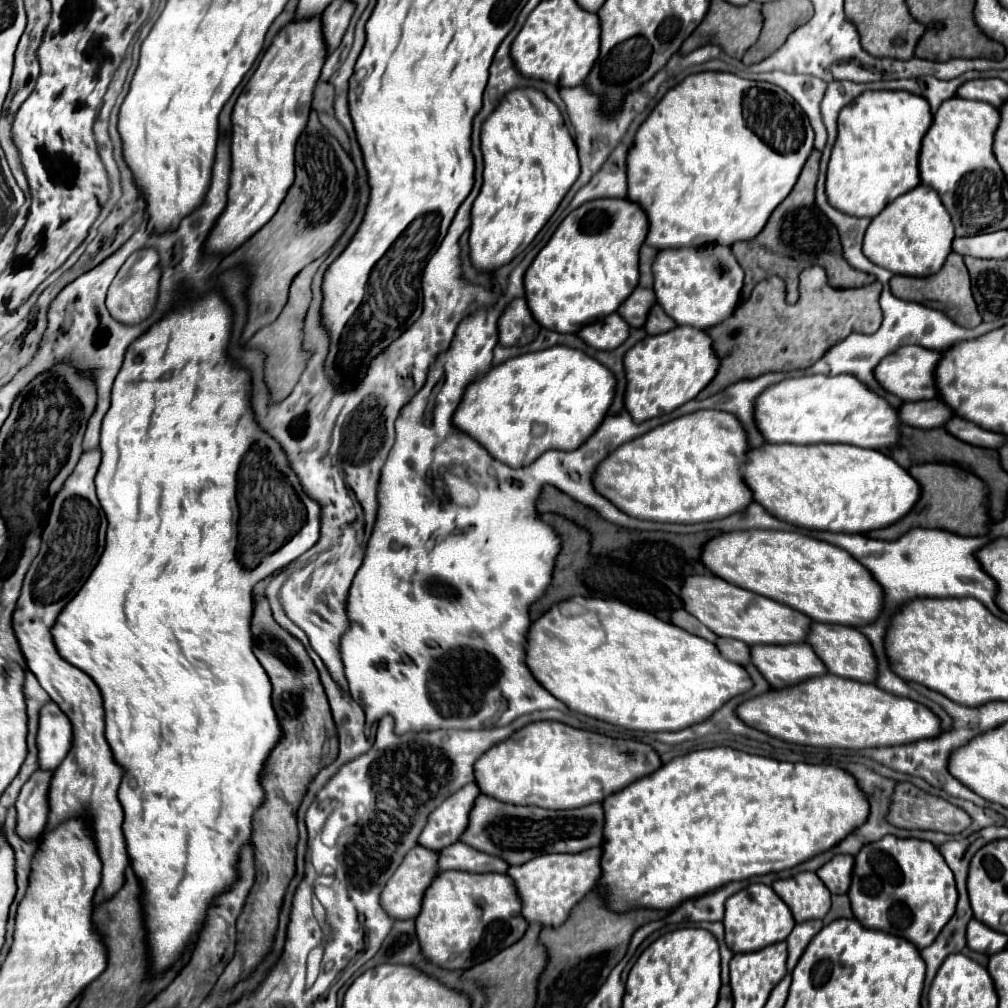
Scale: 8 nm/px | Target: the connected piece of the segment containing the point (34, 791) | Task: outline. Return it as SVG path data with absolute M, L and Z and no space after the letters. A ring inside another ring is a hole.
M37 770L29 782L21 788L17 798L17 834L23 840L37 840L41 830L47 824L49 804L47 804L47 790L51 782L51 772Z

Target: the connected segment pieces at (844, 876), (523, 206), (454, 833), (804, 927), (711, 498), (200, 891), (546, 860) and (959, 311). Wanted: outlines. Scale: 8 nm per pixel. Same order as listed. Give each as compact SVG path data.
M837 854L827 864L817 870L817 876L829 888L831 894L845 894L851 884L851 870L853 870L853 856Z
M519 88L513 90L513 94L505 94L505 100L483 122L481 150L485 170L481 192L471 210L469 256L471 264L477 270L495 272L497 268L509 264L517 254L521 254L547 224L547 220L555 214L565 194L579 178L579 158L575 142L563 122L563 116L559 114L559 108L545 94L533 88Z
M471 782L469 786L463 786L453 794L453 798L447 798L433 814L429 814L429 822L425 824L425 830L421 832L419 846L425 846L427 850L441 850L453 842L459 840L463 830L467 828L469 810L473 808L475 798L479 796L479 786Z
M809 920L803 924L795 924L795 928L791 930L791 934L787 936L787 950L789 950L789 958L787 958L787 966L789 970L795 968L797 960L801 958L803 950L807 948L809 940L823 928L821 920Z
M697 410L613 450L597 468L593 482L629 516L675 524L711 522L741 512L753 502L753 492L741 474L749 450L749 438L733 414Z
M211 292L203 300L197 300L181 310L167 314L163 320L151 326L149 332L141 334L141 338L137 338L129 346L123 368L113 384L111 408L103 418L103 456L95 478L97 498L101 502L101 508L105 510L105 518L109 518L105 550L89 582L81 586L81 590L73 596L73 602L65 606L65 610L57 616L51 628L57 652L65 658L65 662L73 664L75 668L91 676L103 694L107 742L117 764L125 770L123 782L119 786L119 802L123 804L125 812L123 834L127 854L133 872L137 874L137 878L141 878L141 882L145 882L145 926L149 926L149 946L153 946L149 954L153 954L153 970L159 972L169 970L173 962L181 958L181 950L185 950L185 942L189 942L189 938L193 938L193 944L197 946L207 922L207 908L215 902L215 898L229 892L237 882L235 876L239 876L237 866L241 848L251 842L253 834L253 814L265 804L265 788L261 786L261 774L265 772L265 762L269 760L273 746L277 746L281 736L285 736L277 712L273 710L269 676L265 676L265 668L261 666L261 662L257 662L257 656L253 654L251 590L259 580L285 568L289 562L307 552L319 540L319 506L311 498L305 498L305 510L309 518L305 520L305 530L301 530L301 534L297 534L297 538L293 538L289 546L281 546L281 550L277 550L273 558L265 558L265 562L261 562L261 566L253 566L253 570L245 570L245 566L237 562L237 498L233 510L233 488L237 494L237 462L241 462L245 446L253 442L253 434L257 434L257 424L253 420L253 412L249 406L249 372L233 368L225 356L229 332L231 310L217 292Z
M591 848L591 850L579 852L579 854L545 854L541 858L533 858L529 862L525 862L523 866L509 868L507 876L511 876L515 882L515 890L521 900L521 916L529 924L539 922L541 926L559 926L561 922L565 922L569 910L595 886L597 878L601 876L599 858L601 858L601 848Z
M951 252L947 256L947 262L939 270L939 274L925 276L925 278L893 276L891 278L891 292L901 300L919 302L919 304L925 304L929 308L937 308L943 314L947 314L955 324L965 326L965 328L975 328L975 326L979 326L983 322L979 312L977 312L977 304L973 300L973 294L971 294L971 282L969 282L967 268L963 264L963 258L959 254L955 254L955 252Z

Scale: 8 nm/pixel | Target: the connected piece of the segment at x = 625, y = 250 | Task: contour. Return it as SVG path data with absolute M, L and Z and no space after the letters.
M603 198L593 200L573 210L555 230L547 246L537 254L525 272L525 300L533 318L549 330L559 334L575 334L577 328L599 322L617 312L621 302L637 288L639 282L639 250L649 232L645 210L629 198Z

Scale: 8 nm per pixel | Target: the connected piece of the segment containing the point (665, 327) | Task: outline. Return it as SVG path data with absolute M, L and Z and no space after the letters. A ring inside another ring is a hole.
M659 304L653 306L653 310L649 312L649 318L647 318L647 322L645 322L645 330L647 330L647 334L651 334L651 336L669 332L669 330L673 330L675 326L677 326L677 324L661 310Z

